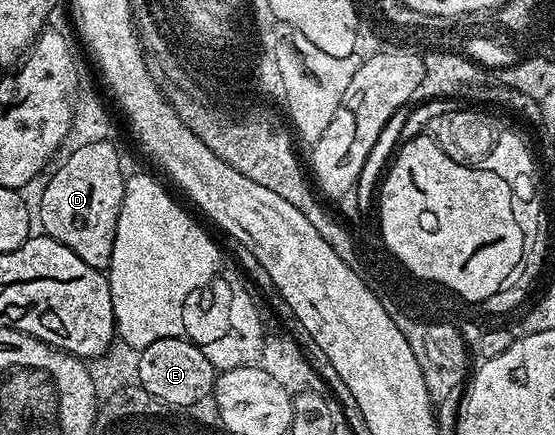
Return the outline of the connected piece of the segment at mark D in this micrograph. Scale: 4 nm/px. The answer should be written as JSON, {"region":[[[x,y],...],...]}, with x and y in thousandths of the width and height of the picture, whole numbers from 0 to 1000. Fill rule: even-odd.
{"region":[[[200,322],[155,326],[139,331],[132,352],[101,389],[101,400],[85,409],[76,448],[76,522],[85,543],[105,559],[126,568],[148,605],[162,605],[162,614],[182,623],[202,607],[205,549],[213,522],[213,494],[223,455],[223,418],[227,398],[216,391],[216,352]]]}

